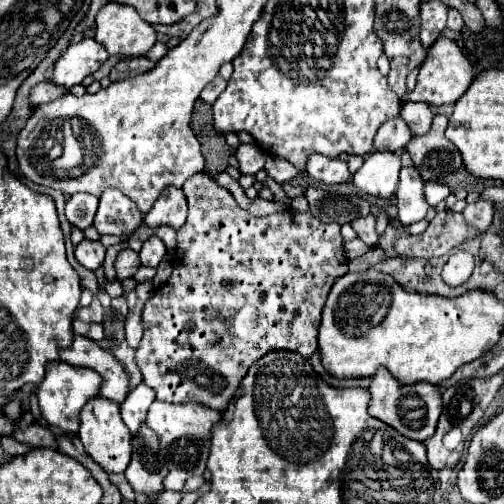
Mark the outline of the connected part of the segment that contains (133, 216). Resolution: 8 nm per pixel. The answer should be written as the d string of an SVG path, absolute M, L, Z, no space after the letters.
M106 189L100 195L100 207L94 217L94 227L100 235L130 235L142 227L142 213L118 189Z

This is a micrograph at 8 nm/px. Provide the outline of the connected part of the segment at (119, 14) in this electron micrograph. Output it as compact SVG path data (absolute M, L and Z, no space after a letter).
M108 3L96 17L96 37L110 55L140 57L156 43L156 31L128 5Z

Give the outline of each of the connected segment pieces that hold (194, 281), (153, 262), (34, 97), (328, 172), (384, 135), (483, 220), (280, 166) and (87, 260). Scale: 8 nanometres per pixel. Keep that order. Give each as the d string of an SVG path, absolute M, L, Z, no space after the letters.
M206 173L192 175L184 183L182 189L184 189L184 195L188 199L188 221L176 231L178 233L178 247L176 247L176 255L174 255L174 263L172 263L172 275L170 275L168 283L164 283L146 301L144 315L142 315L144 317L142 319L144 321L144 337L142 337L142 341L136 349L136 363L142 371L144 383L156 391L158 401L166 401L166 403L202 403L210 409L224 411L228 407L232 395L236 395L236 391L240 389L240 383L242 383L244 375L248 373L248 367L256 359L264 357L270 351L294 351L294 353L302 355L304 359L308 359L312 353L316 353L316 349L318 349L318 325L320 325L322 307L326 303L326 297L328 297L330 287L334 285L334 281L348 273L348 259L346 259L344 241L342 241L342 235L340 235L340 225L336 225L336 223L322 223L314 215L298 213L298 211L254 217L248 211L240 209L238 203L234 201L234 197L230 195L230 191L220 187Z
M152 235L148 241L144 241L142 249L140 249L140 259L144 267L158 267L158 263L162 261L162 257L166 255L166 247L162 243L160 237Z
M44 81L44 83L38 83L38 85L30 91L30 103L32 103L32 107L38 107L38 105L42 105L42 103L48 103L48 101L52 101L52 99L58 99L58 97L64 95L64 93L66 93L64 87L58 87L58 85L50 83L50 81Z
M324 155L308 157L306 169L308 169L306 173L320 183L344 183L352 177L348 171L348 165L344 161L340 161L340 159L332 161Z
M400 115L396 119L388 119L384 127L380 127L376 139L374 139L374 149L378 151L400 151L404 145L412 139L412 131L408 131L408 125Z
M476 201L468 205L462 215L470 225L478 227L480 231L486 231L494 219L494 205L490 201Z
M274 155L266 157L266 171L278 183L286 183L300 173L300 171L296 171L296 167L292 167L292 163L288 163L286 159L274 157Z
M86 239L80 245L76 245L76 251L74 251L76 261L90 271L96 271L102 267L104 253L106 253L106 247L102 243L94 243L94 241L86 241Z

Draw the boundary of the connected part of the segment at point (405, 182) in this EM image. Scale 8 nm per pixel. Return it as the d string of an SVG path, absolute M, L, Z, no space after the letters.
M402 167L400 169L400 181L398 181L398 219L402 225L412 225L426 217L428 203L424 201L424 181L420 173L414 167Z

